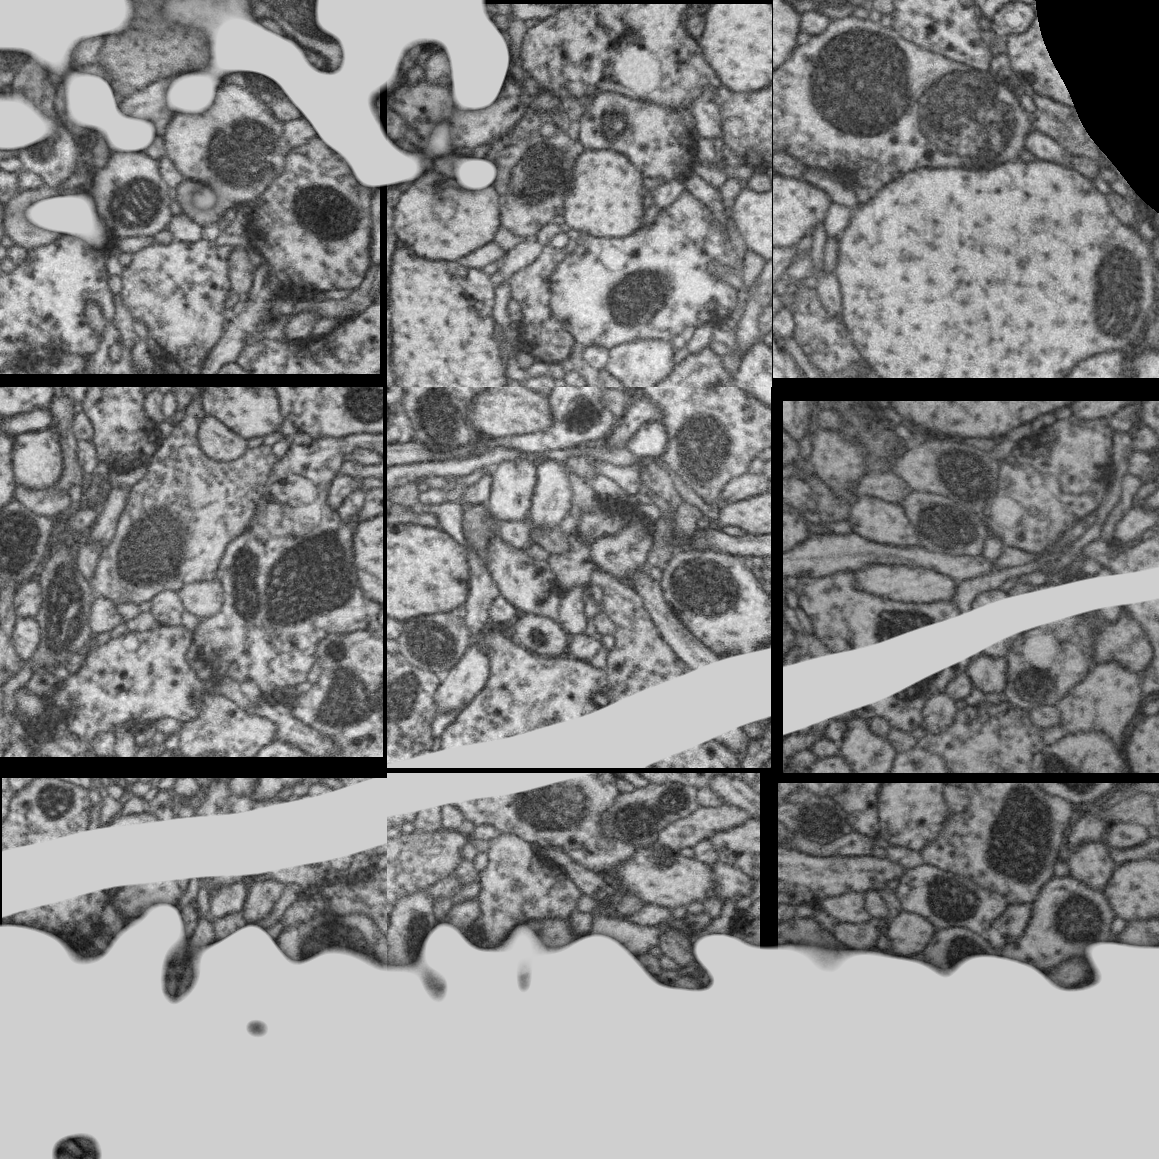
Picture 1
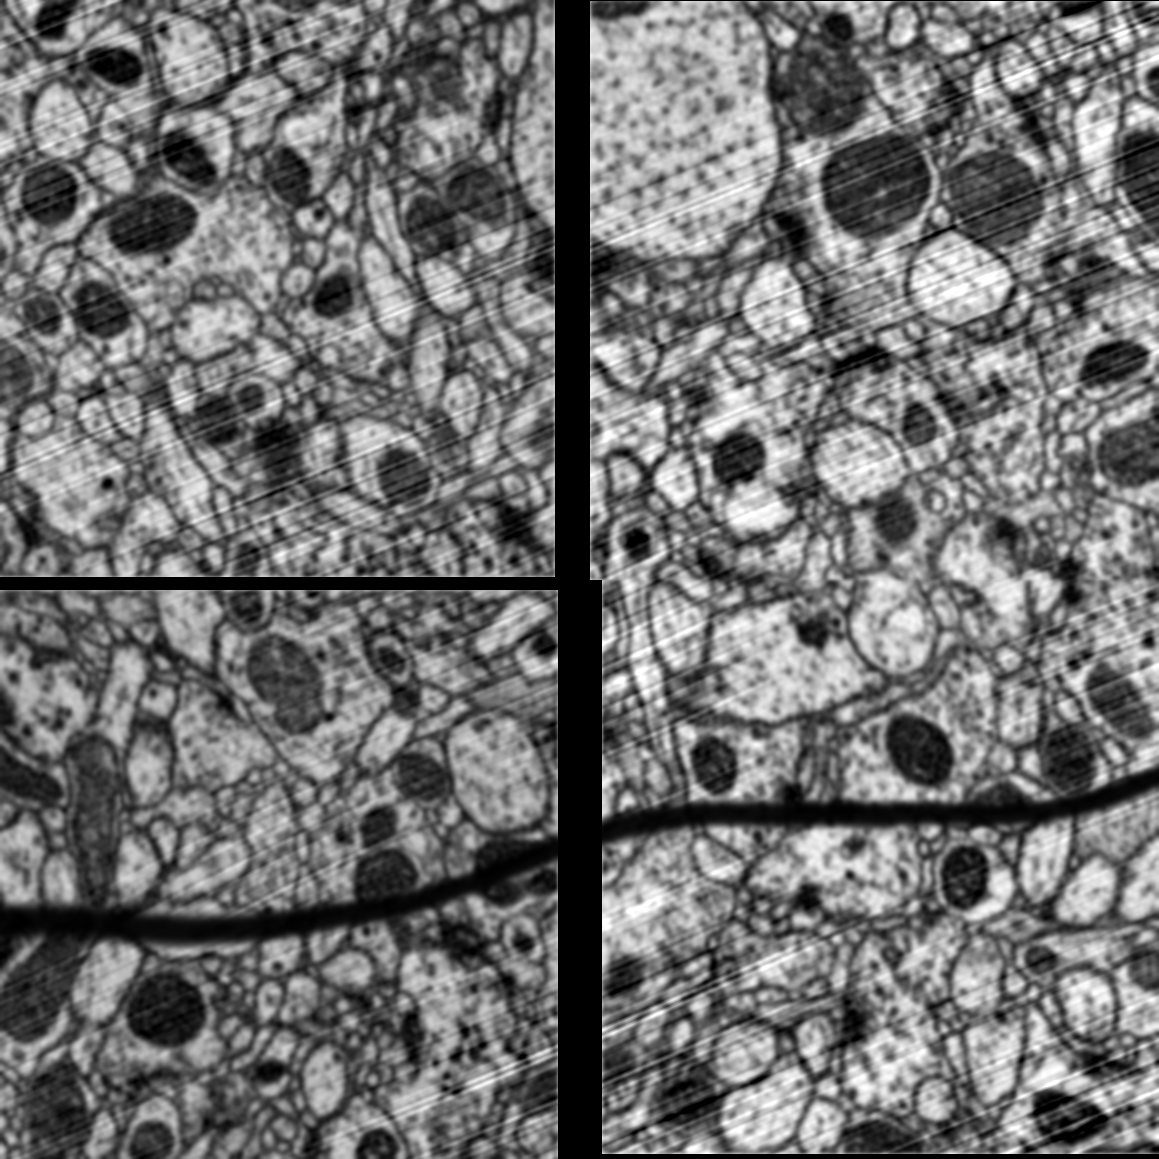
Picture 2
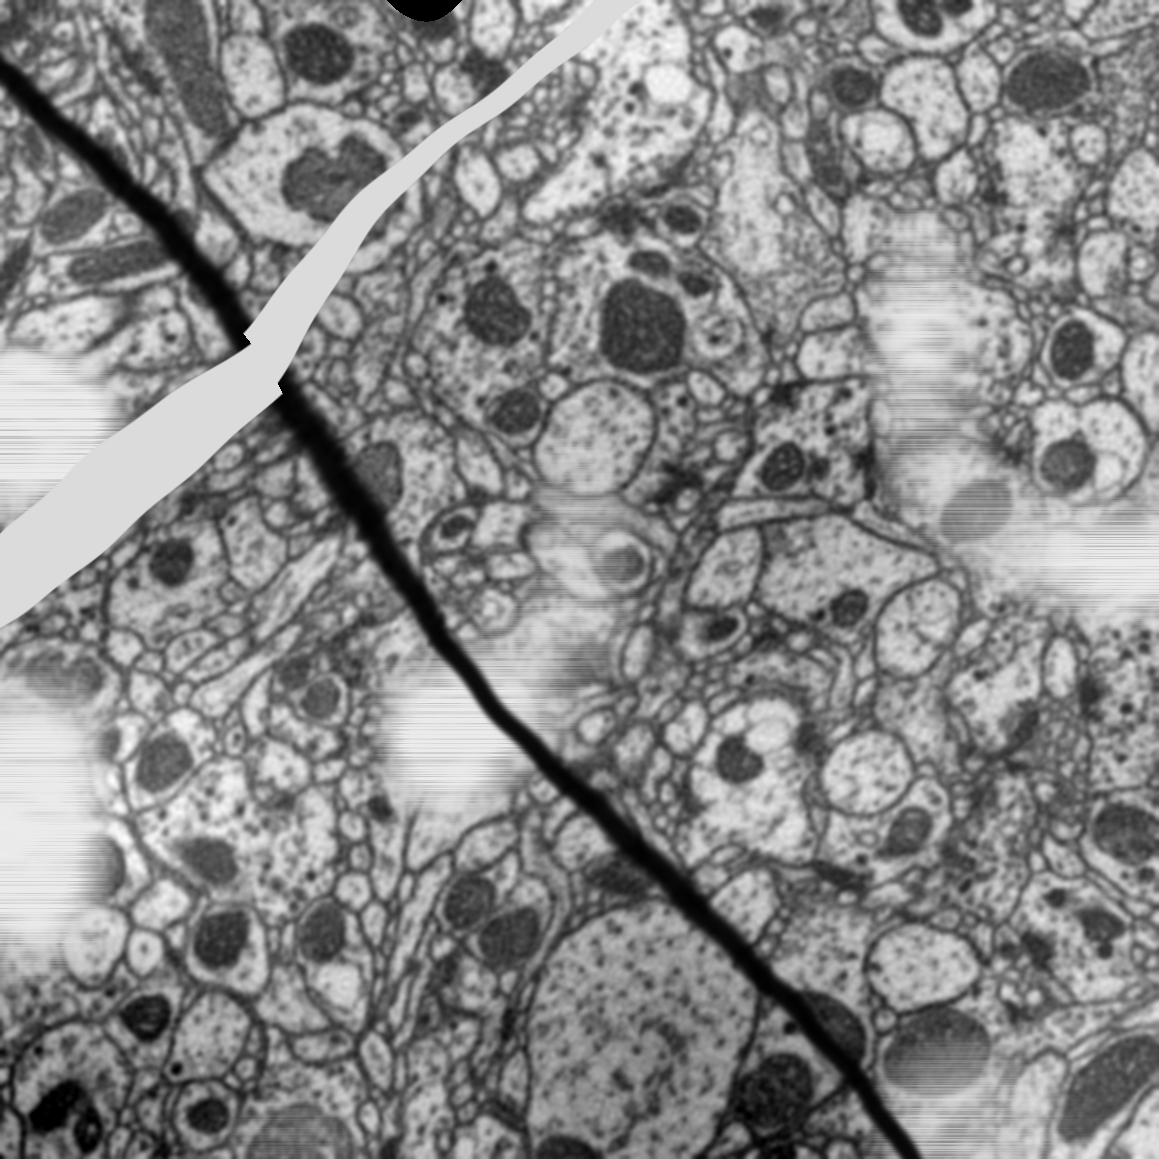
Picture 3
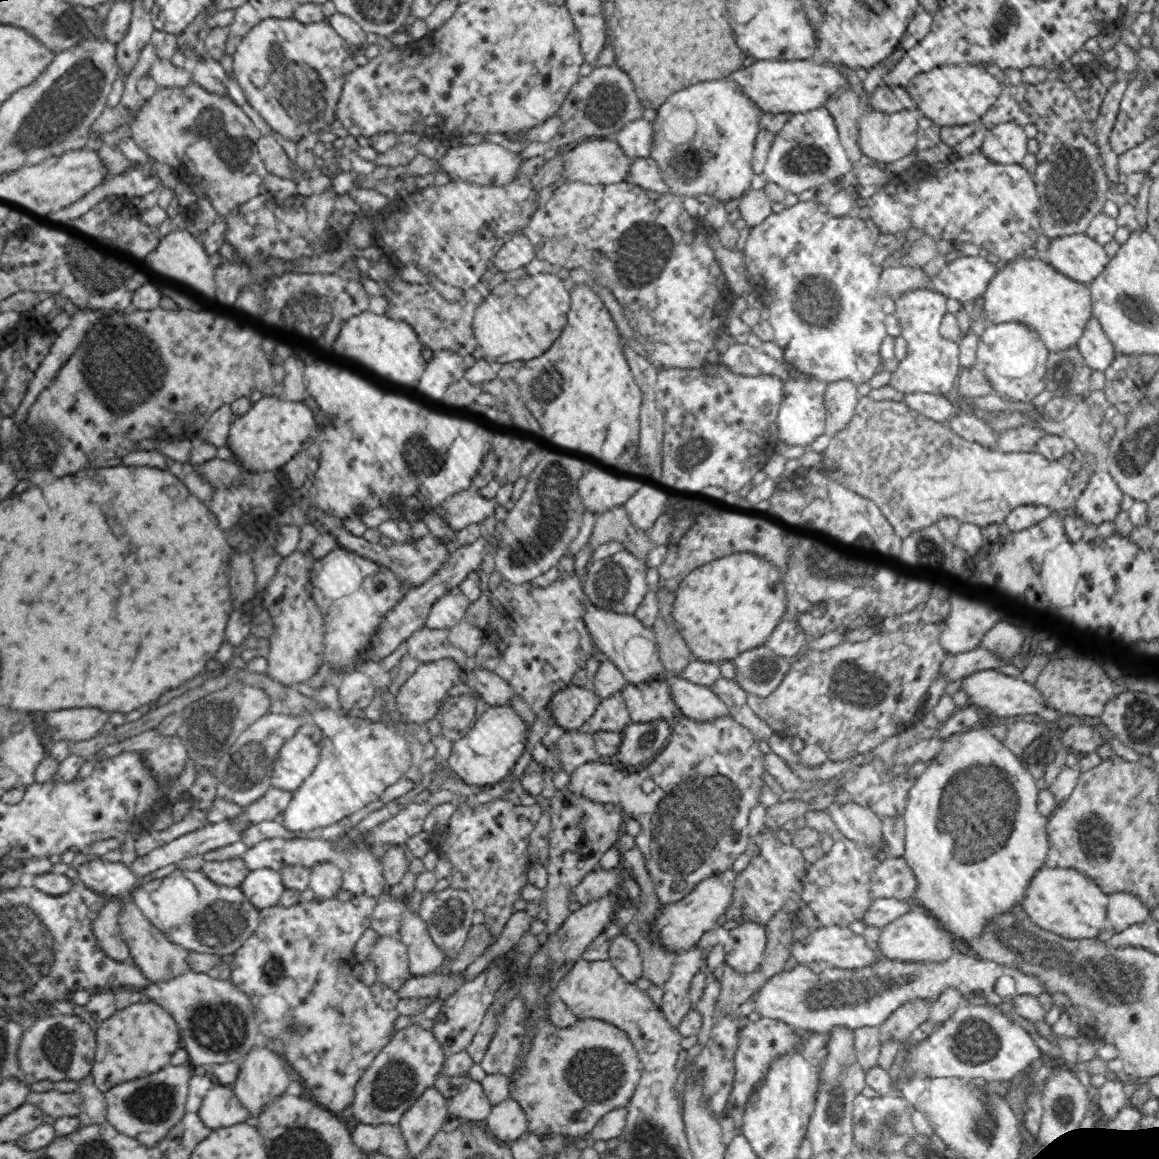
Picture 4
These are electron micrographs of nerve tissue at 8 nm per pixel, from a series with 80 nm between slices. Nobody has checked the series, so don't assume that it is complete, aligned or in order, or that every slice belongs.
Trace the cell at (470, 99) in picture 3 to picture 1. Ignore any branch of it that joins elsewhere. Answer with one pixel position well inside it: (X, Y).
(223, 902)

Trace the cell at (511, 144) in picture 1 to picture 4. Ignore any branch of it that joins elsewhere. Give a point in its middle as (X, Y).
(443, 325)

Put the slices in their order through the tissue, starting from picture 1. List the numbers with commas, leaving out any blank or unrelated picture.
1, 2, 3, 4

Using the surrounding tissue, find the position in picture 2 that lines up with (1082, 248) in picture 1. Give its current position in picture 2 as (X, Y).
(667, 14)

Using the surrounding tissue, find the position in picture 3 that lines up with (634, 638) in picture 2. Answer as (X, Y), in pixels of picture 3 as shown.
(675, 568)

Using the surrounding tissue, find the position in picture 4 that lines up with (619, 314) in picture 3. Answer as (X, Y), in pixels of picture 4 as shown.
(856, 570)

